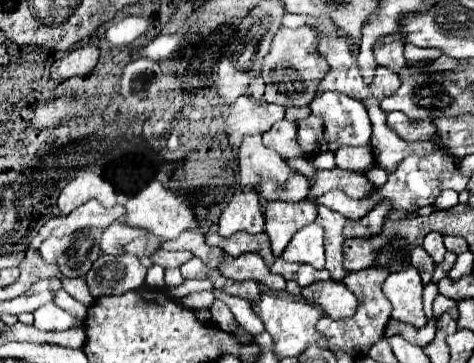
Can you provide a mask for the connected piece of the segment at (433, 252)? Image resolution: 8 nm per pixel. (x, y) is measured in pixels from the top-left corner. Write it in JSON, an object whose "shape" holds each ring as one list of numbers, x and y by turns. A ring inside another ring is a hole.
{"shape":[[428,233,422,247,428,251,428,255,434,259,434,263,440,263,444,259,444,243,442,243,442,235,440,233]]}

